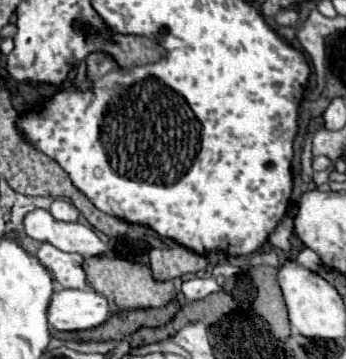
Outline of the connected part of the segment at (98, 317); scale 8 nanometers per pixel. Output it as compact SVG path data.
M54 282L54 294L48 306L48 324L62 332L96 328L108 318L108 302L96 294L90 284L84 290L62 288Z

